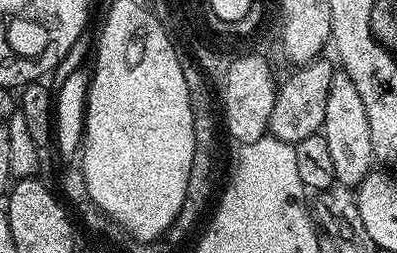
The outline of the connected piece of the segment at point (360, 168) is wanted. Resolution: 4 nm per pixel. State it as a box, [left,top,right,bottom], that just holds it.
[320,73,376,188]

